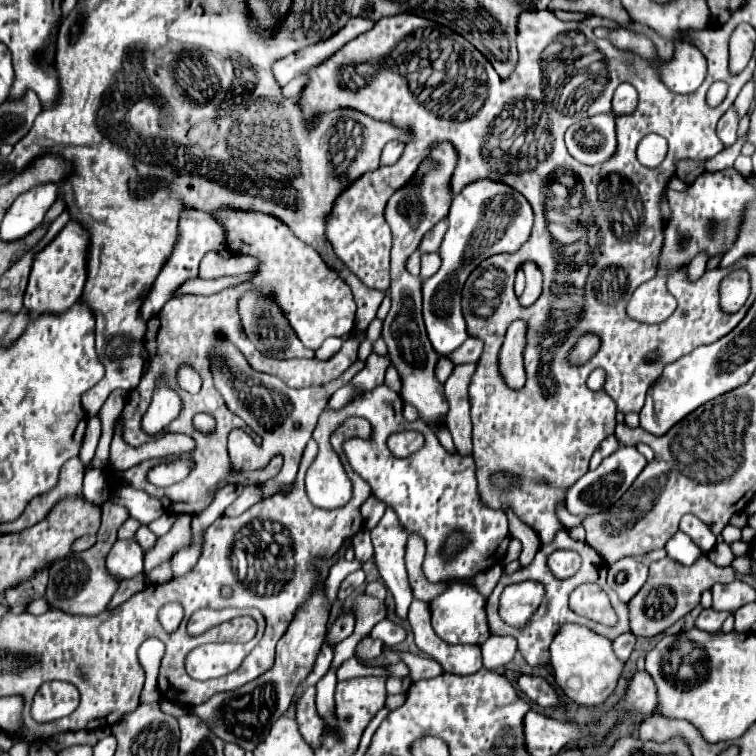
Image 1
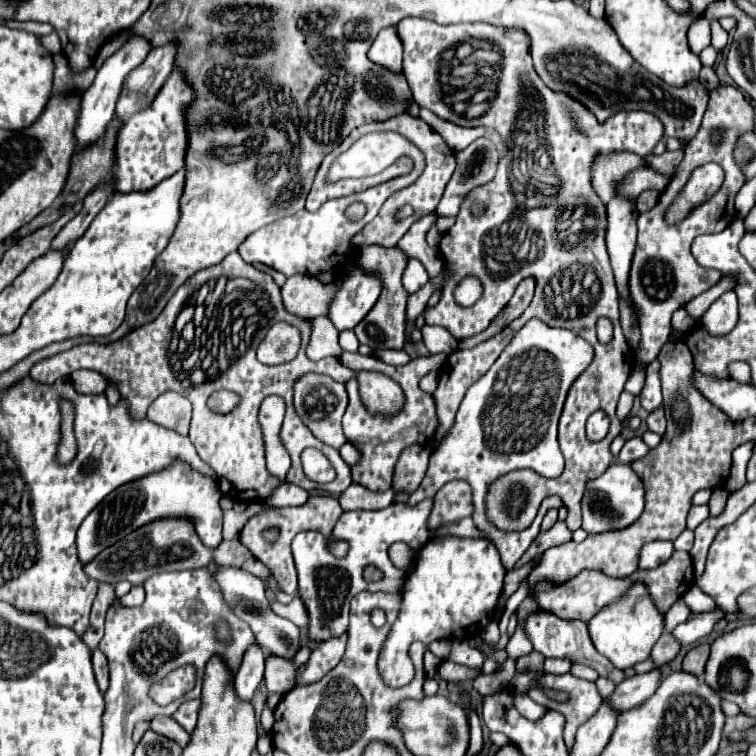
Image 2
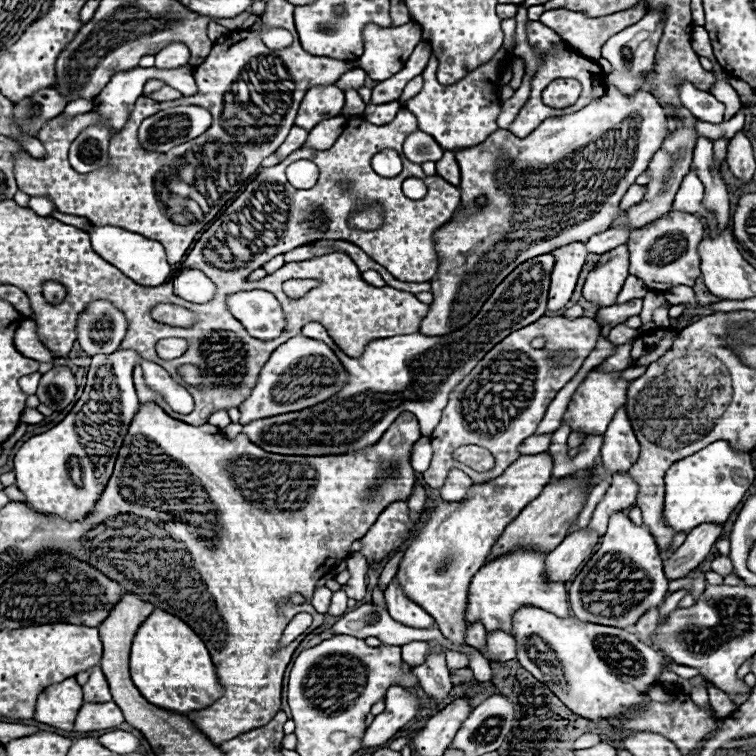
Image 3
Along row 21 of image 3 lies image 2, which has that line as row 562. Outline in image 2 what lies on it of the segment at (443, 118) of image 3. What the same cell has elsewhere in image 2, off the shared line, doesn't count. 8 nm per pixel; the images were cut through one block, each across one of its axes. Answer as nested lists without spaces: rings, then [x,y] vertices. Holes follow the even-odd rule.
[[[538,318],[528,320],[514,334],[490,372],[484,374],[466,392],[456,414],[456,424],[442,440],[442,444],[432,452],[428,472],[414,492],[414,502],[408,504],[416,504],[424,498],[434,498],[442,484],[450,480],[466,480],[472,486],[474,494],[474,524],[494,540],[504,568],[512,570],[516,560],[538,536],[544,514],[550,508],[560,508],[562,500],[558,496],[546,496],[538,508],[534,522],[526,530],[504,532],[486,518],[488,486],[494,484],[500,476],[520,468],[532,468],[548,478],[562,474],[564,458],[558,448],[558,418],[568,388],[588,368],[592,356],[592,346],[572,330],[548,326]]]

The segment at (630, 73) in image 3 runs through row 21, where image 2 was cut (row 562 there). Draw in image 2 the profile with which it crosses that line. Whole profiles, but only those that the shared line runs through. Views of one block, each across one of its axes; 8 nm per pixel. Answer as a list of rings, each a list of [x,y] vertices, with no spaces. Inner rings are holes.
[[[658,540],[648,542],[640,552],[640,566],[638,568],[656,568],[662,562],[666,562],[674,552],[674,544],[670,540]]]

